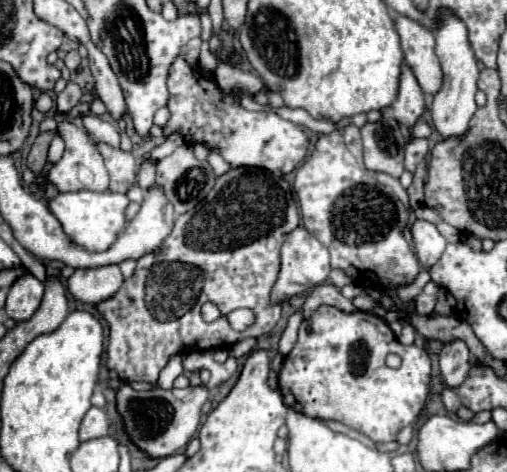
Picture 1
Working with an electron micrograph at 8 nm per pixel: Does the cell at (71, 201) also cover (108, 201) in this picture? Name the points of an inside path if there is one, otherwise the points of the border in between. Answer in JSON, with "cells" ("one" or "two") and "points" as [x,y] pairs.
{"cells":"one","points":[[98,206]]}

